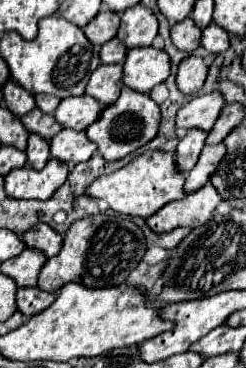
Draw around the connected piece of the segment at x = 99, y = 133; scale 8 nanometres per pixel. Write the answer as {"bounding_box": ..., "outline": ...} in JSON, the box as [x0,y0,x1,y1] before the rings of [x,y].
{"bounding_box":[86,86,160,160],"outline":[[[124,86],[120,98],[102,110],[98,120],[86,130],[86,134],[98,146],[98,152],[106,160],[120,160],[138,150],[140,146],[148,144],[158,134],[158,126],[160,126],[160,106],[148,94],[140,94]]]}

